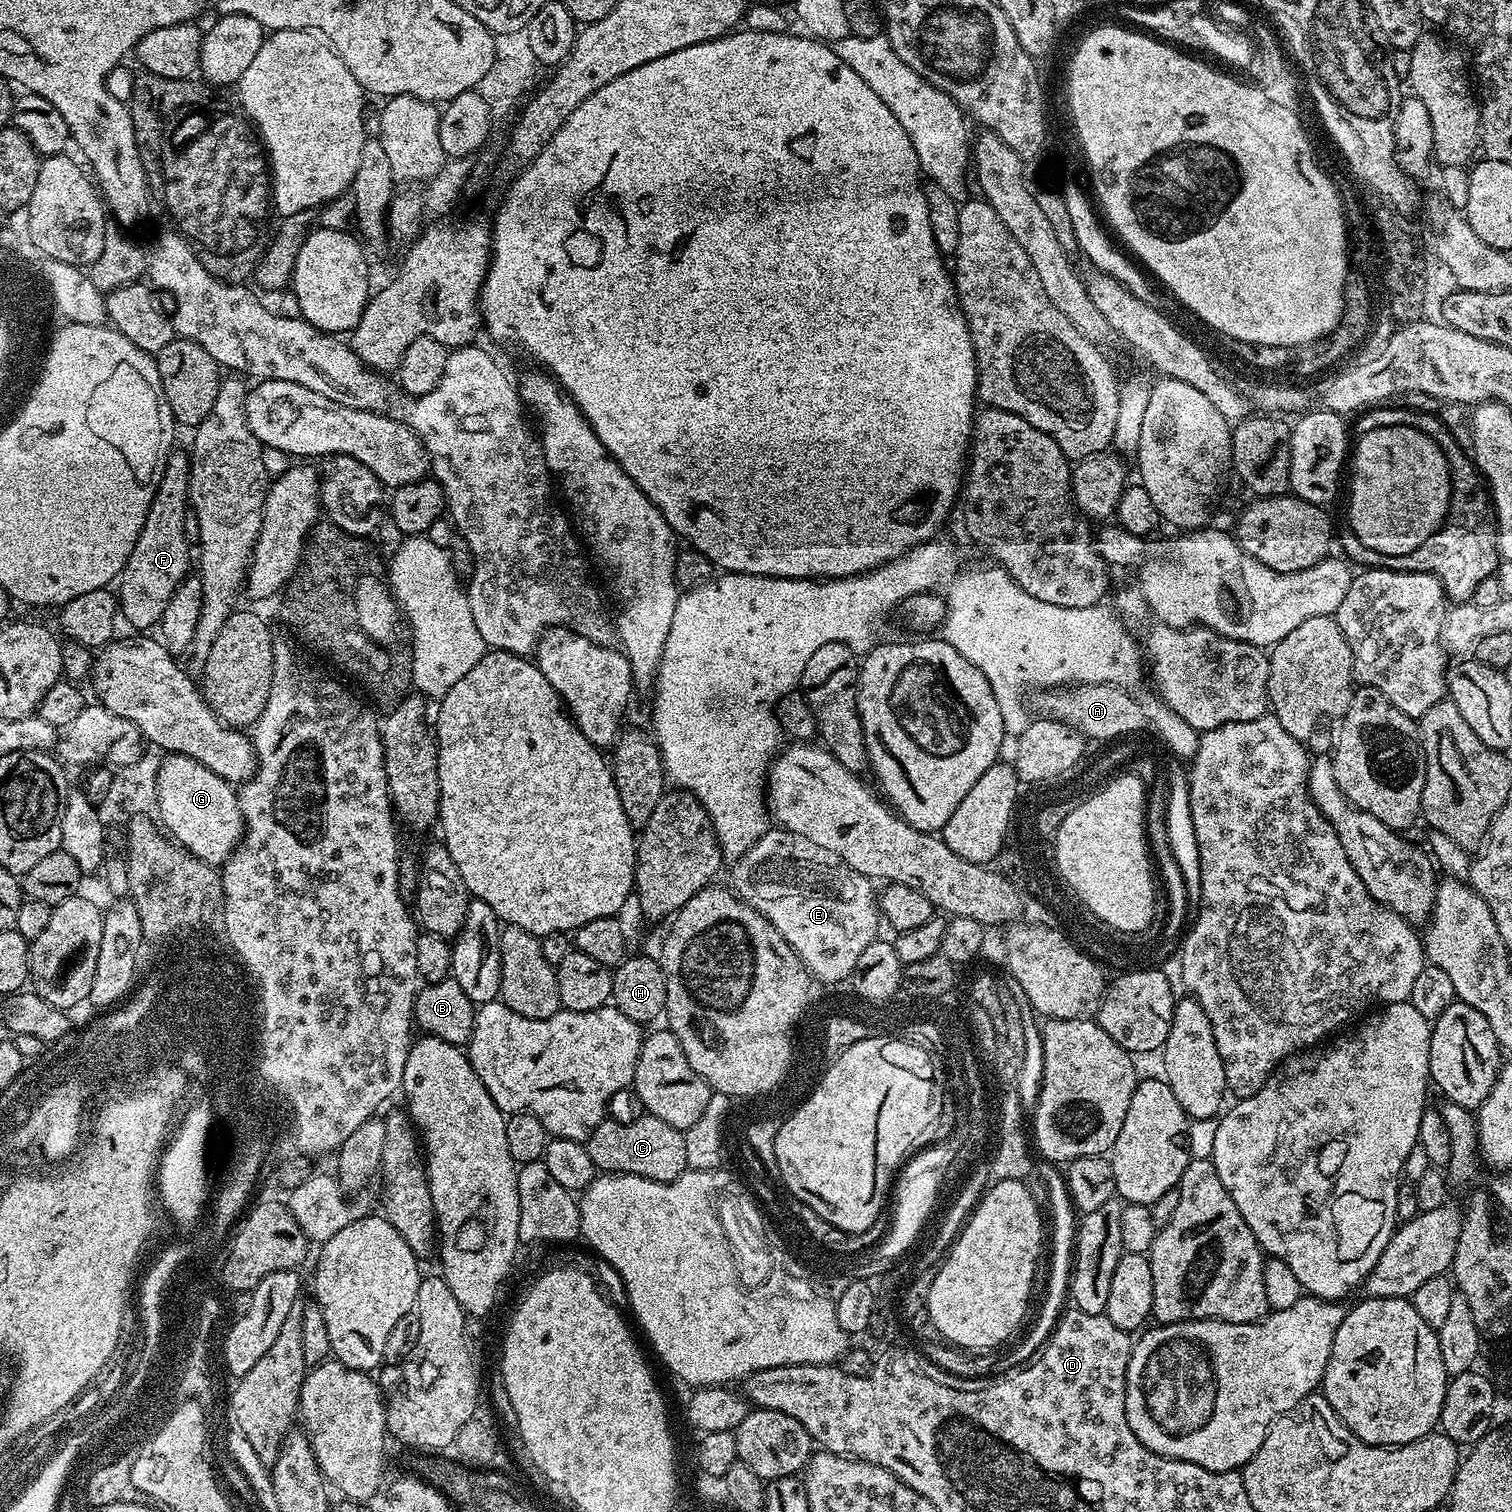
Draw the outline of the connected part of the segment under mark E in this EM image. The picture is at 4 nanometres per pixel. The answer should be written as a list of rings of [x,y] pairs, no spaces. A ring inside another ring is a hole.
[[[773,827],[751,850],[731,865],[730,887],[741,900],[758,910],[786,938],[809,973],[821,984],[836,986],[861,967],[863,951],[878,938],[882,912],[878,907],[878,892],[873,881],[854,870],[838,854],[802,838],[802,834],[785,832]]]

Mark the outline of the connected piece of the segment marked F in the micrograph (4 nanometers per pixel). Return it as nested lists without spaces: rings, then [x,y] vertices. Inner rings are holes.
[[[173,450],[168,453],[168,463],[148,507],[138,542],[134,542],[134,550],[130,550],[130,558],[126,558],[126,566],[118,577],[119,615],[130,627],[144,628],[140,630],[152,630],[159,625],[170,598],[174,598],[180,583],[190,575],[188,536],[184,533],[184,515],[188,516],[190,512],[189,473],[185,468],[189,463],[189,453]]]

